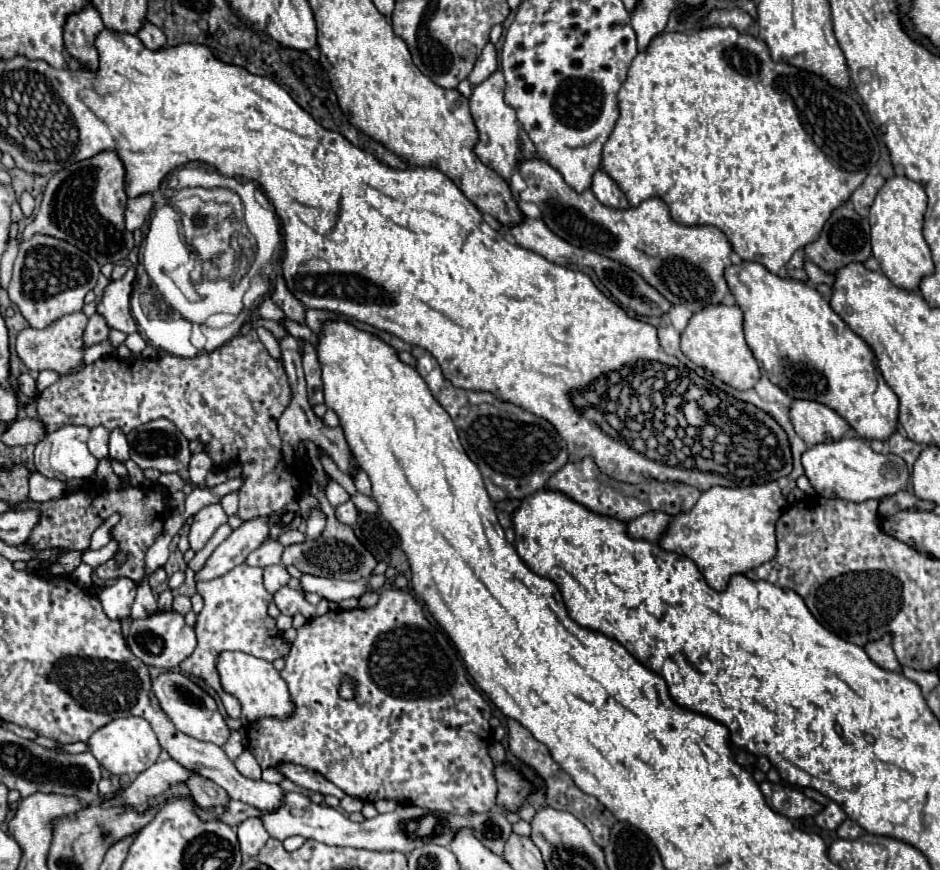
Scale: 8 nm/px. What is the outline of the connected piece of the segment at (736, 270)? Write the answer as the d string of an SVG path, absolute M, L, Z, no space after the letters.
M751 261L729 267L725 279L745 315L745 339L755 359L759 361L761 375L779 385L793 399L811 399L831 407L861 439L887 441L895 433L899 423L899 401L879 373L873 349L845 325L845 321L829 307L815 287L793 279L781 279L779 275L763 269L763 265Z

